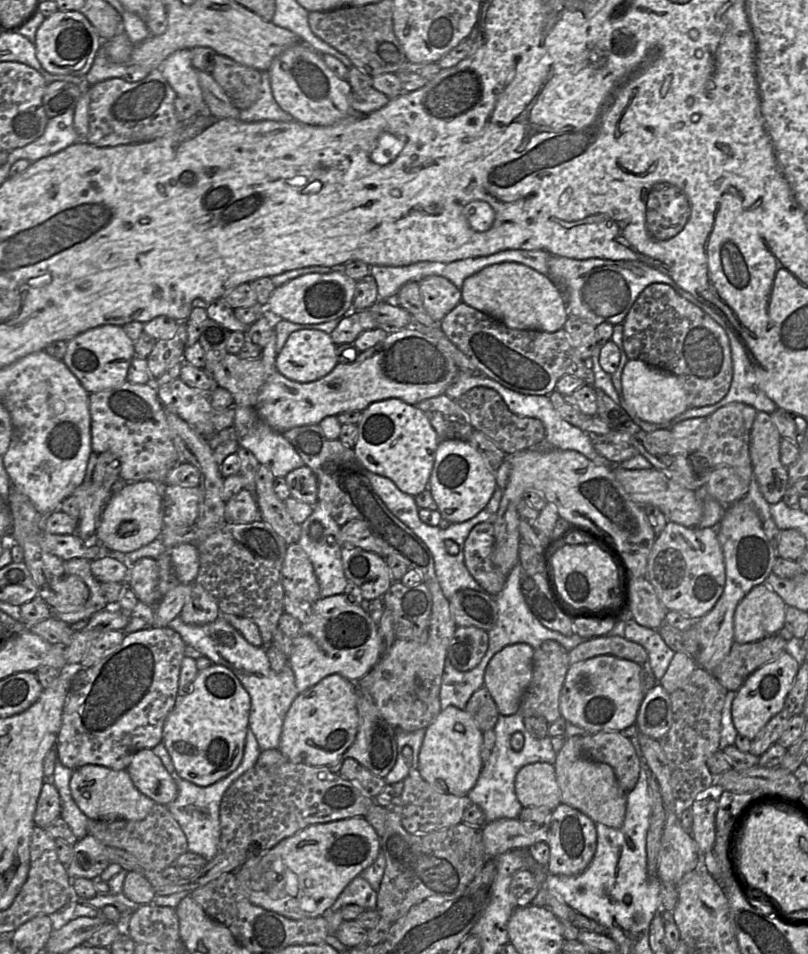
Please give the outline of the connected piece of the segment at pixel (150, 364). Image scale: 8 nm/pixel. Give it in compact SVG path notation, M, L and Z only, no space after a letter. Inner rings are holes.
M180 322L174 333L165 339L157 340L146 358L147 368L153 380L158 379L168 368L183 360L187 340L186 322Z

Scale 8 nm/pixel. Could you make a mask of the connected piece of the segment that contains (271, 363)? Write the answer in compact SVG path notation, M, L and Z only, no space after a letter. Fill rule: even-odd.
M413 327L390 332L384 340L361 352L353 363L338 363L326 376L309 383L291 381L280 374L275 366L276 356L276 334L273 329L273 334L262 348L260 355L267 372L267 379L258 394L255 411L261 421L279 433L298 426L319 424L328 416L352 411L362 412L373 402L389 398L417 405L423 400L444 394L460 372L451 356L436 340Z

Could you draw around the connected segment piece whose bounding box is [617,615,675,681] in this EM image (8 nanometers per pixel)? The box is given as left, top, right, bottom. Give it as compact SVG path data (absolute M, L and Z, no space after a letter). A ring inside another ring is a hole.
M628 615L617 622L623 637L643 646L648 653L648 664L655 678L660 681L666 673L675 652L664 642L657 629L639 625Z

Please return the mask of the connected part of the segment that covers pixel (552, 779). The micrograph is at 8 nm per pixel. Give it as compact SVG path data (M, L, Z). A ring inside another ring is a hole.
M535 762L522 767L515 778L515 794L523 807L545 807L552 811L561 803L554 765Z

